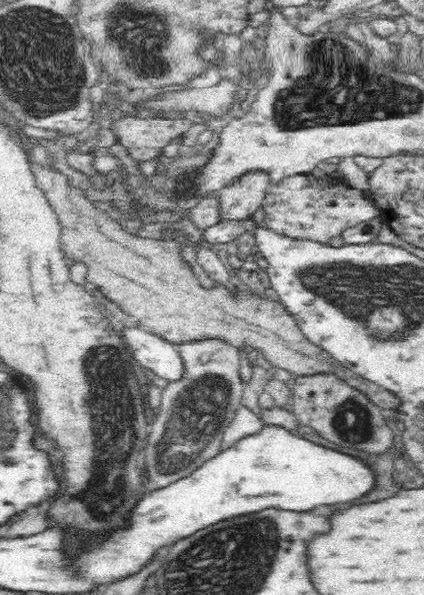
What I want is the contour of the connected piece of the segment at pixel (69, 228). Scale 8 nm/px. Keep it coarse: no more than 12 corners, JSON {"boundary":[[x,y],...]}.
{"boundary":[[28,159],[86,281],[178,345],[251,346],[293,376],[398,397],[306,338],[280,302],[202,287],[175,240],[124,232]]}

